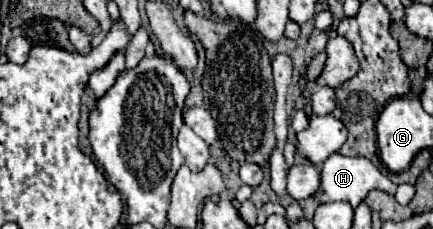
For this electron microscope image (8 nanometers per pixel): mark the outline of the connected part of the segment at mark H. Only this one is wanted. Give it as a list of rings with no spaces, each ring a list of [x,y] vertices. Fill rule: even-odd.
[[[333,153],[321,167],[321,185],[319,189],[313,193],[313,199],[317,203],[327,203],[327,201],[345,201],[351,207],[357,207],[365,195],[373,189],[381,189],[389,195],[395,195],[397,185],[391,183],[383,173],[379,173],[379,169],[365,157],[345,157],[341,153]]]

